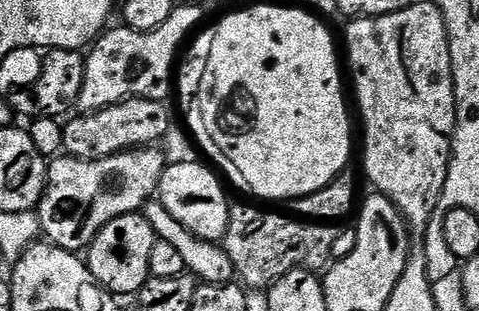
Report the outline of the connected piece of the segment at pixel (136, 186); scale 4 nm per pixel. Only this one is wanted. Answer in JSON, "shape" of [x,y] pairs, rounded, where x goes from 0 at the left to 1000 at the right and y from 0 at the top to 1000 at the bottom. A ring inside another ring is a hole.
{"shape":[[[330,473],[269,479],[225,511],[198,518],[136,498],[115,502],[102,521],[96,550],[96,608],[75,675],[94,772],[106,788],[140,801],[144,814],[169,817],[186,804],[190,781],[196,778],[196,759],[225,717],[234,717],[234,704],[251,704],[251,691],[290,682],[305,650],[328,624],[330,592],[349,527],[344,489]]]}

